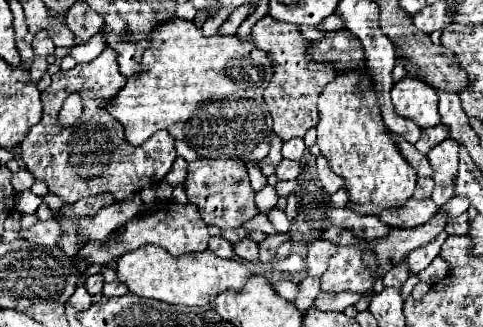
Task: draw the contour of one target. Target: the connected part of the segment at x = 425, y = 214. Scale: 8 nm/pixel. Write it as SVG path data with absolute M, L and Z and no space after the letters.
M410 199L404 207L400 207L400 211L386 211L384 215L380 215L380 219L390 227L414 229L414 227L424 225L438 211L440 209L432 203L432 199L424 199L424 201Z

